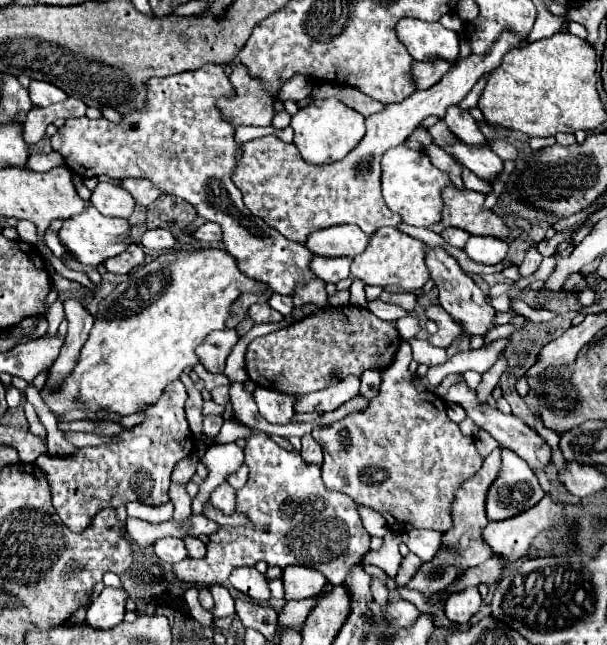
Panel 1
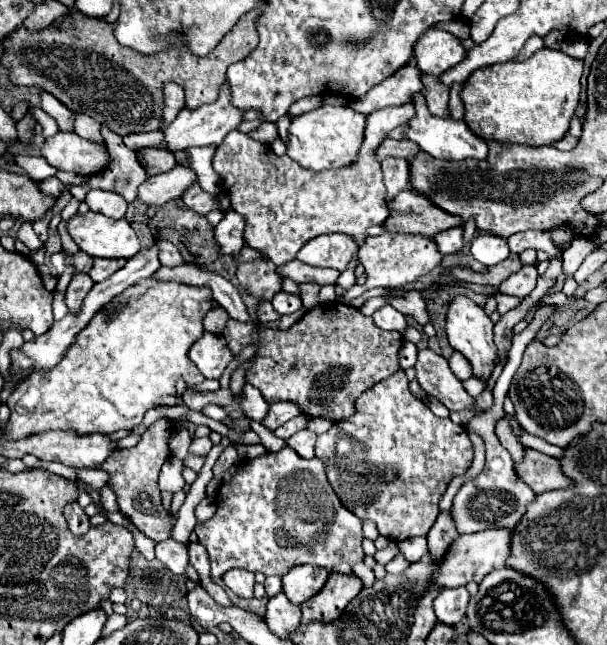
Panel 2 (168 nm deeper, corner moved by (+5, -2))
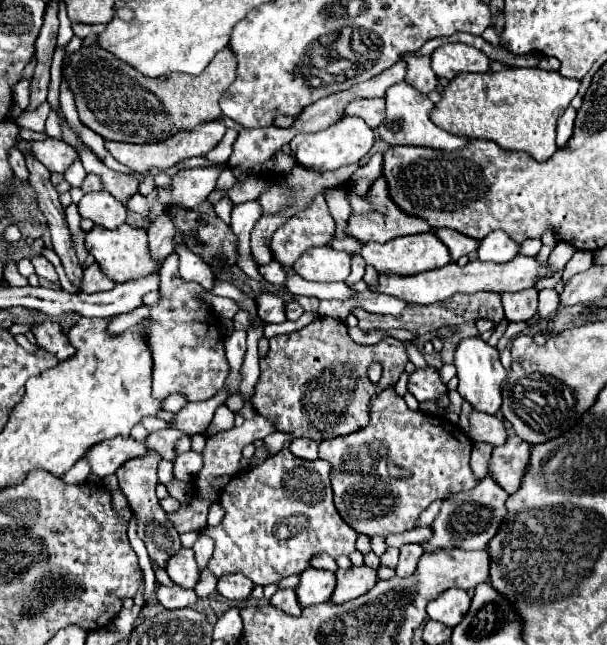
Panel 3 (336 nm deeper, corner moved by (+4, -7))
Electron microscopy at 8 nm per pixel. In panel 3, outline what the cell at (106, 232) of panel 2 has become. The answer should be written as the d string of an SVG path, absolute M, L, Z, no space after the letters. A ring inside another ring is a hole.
M123 224L115 230L107 230L103 226L95 226L91 232L87 232L85 246L95 256L99 268L117 284L143 278L145 274L159 272L159 266L161 266L161 262L155 262L151 254L147 254L147 230L145 228L133 228L129 224Z

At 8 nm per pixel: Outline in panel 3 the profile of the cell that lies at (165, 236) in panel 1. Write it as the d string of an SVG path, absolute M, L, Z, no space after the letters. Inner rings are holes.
M169 254L161 266L159 302L151 306L139 306L127 314L119 314L109 320L109 334L123 334L127 328L147 324L147 344L151 346L153 360L153 398L165 400L169 394L183 394L189 402L199 402L215 396L227 378L229 364L223 350L222 326L209 304L201 300L203 288L195 282L183 282L179 278L177 254Z

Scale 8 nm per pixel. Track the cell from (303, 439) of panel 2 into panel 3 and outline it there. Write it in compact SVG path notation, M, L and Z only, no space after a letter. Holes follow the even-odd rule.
M297 438L291 442L289 450L303 460L315 460L317 458L317 442L309 440L309 438Z

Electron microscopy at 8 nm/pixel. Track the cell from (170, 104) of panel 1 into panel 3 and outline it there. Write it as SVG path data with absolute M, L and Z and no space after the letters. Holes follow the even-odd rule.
M19 140L17 148L23 154L31 154L35 160L39 160L49 172L65 172L69 164L77 158L77 152L63 140L41 140L41 142L25 142Z

